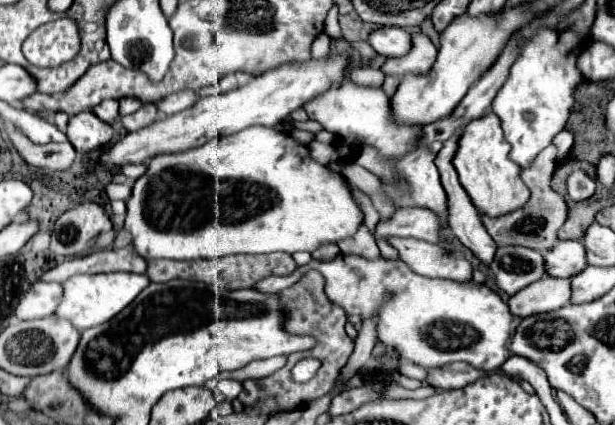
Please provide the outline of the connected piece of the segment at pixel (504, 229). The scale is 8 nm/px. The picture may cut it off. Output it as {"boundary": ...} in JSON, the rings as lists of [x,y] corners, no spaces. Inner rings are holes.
{"boundary":[[[549,145],[545,151],[541,151],[533,159],[533,163],[529,167],[521,167],[521,173],[519,175],[521,175],[523,183],[531,191],[529,201],[521,209],[515,209],[509,215],[499,215],[495,219],[493,217],[487,217],[487,215],[481,215],[481,221],[483,221],[485,229],[487,229],[487,233],[491,235],[491,239],[497,245],[519,245],[519,247],[529,247],[529,249],[535,249],[535,251],[541,251],[543,253],[543,251],[549,251],[559,241],[557,239],[557,231],[565,223],[567,203],[549,185],[555,169],[557,169],[555,153],[557,153],[557,149],[553,145]]]}

